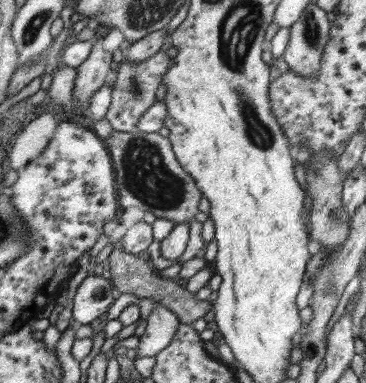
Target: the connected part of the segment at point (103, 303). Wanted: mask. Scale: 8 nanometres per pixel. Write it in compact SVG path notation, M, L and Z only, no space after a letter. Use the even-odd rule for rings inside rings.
M88 275L81 280L73 298L72 318L77 325L90 324L115 301L112 282L102 276Z

